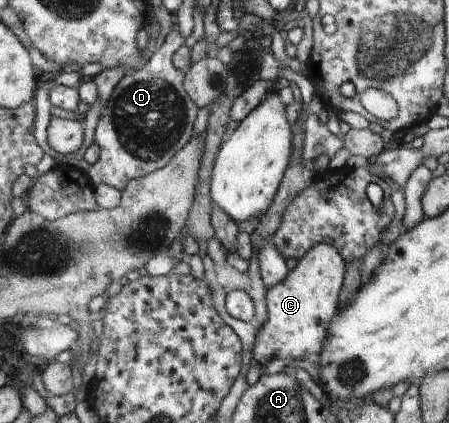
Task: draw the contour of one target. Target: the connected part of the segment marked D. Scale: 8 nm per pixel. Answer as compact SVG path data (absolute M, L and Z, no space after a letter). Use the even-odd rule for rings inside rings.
M175 22L161 47L152 47L147 65L126 73L113 88L104 105L94 142L100 147L99 159L87 175L96 184L105 184L122 192L129 181L161 169L190 142L198 107L187 95L185 71L173 64L173 54L184 44Z

